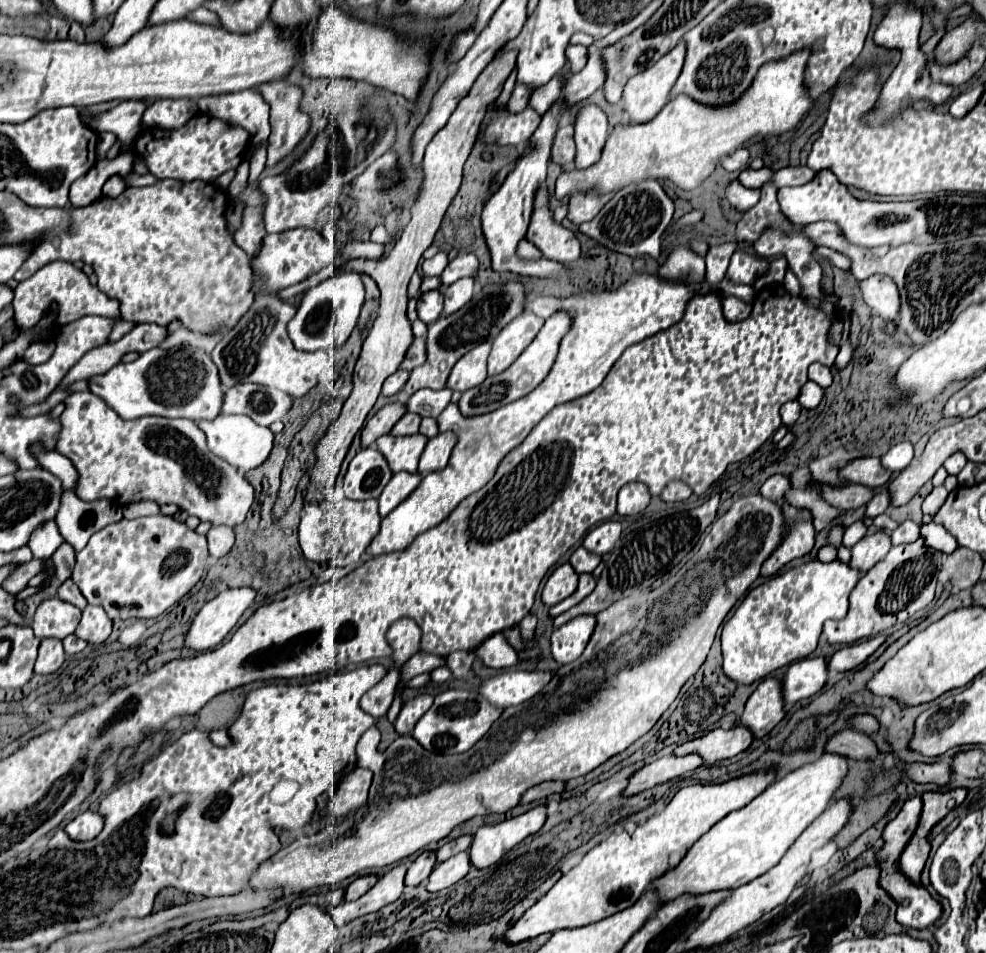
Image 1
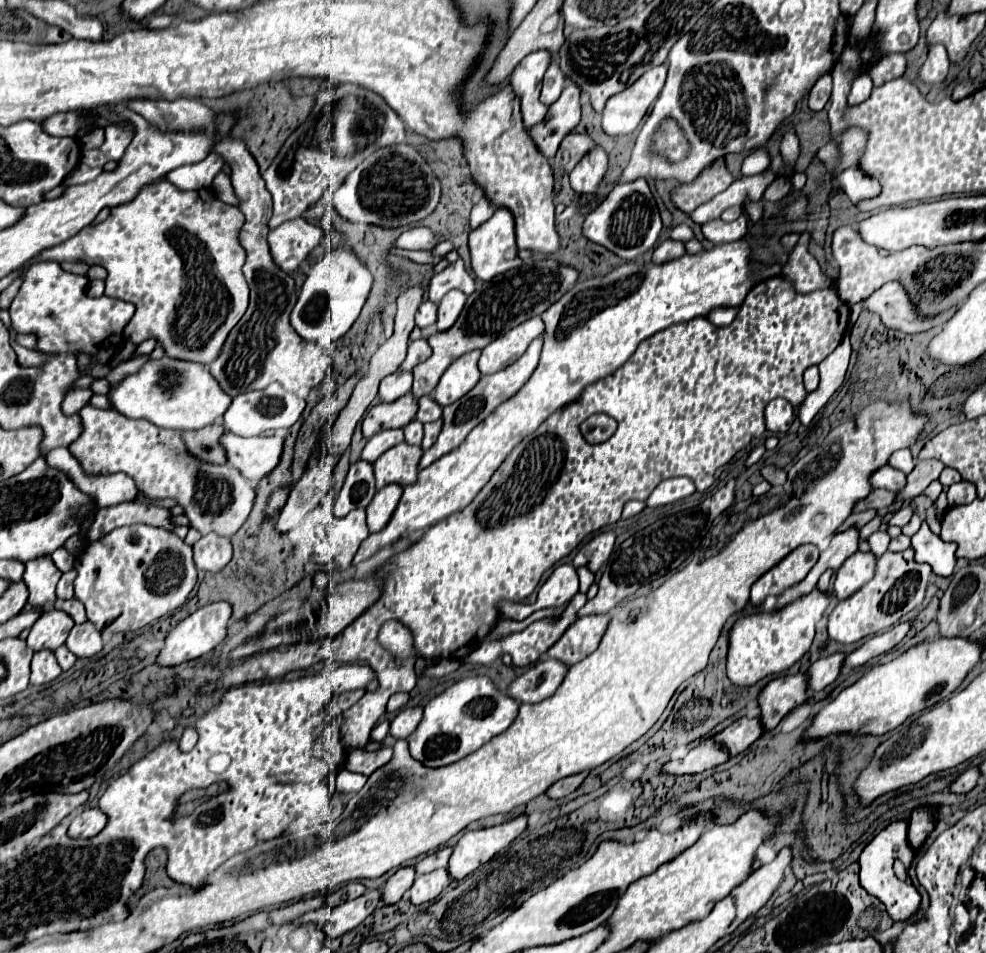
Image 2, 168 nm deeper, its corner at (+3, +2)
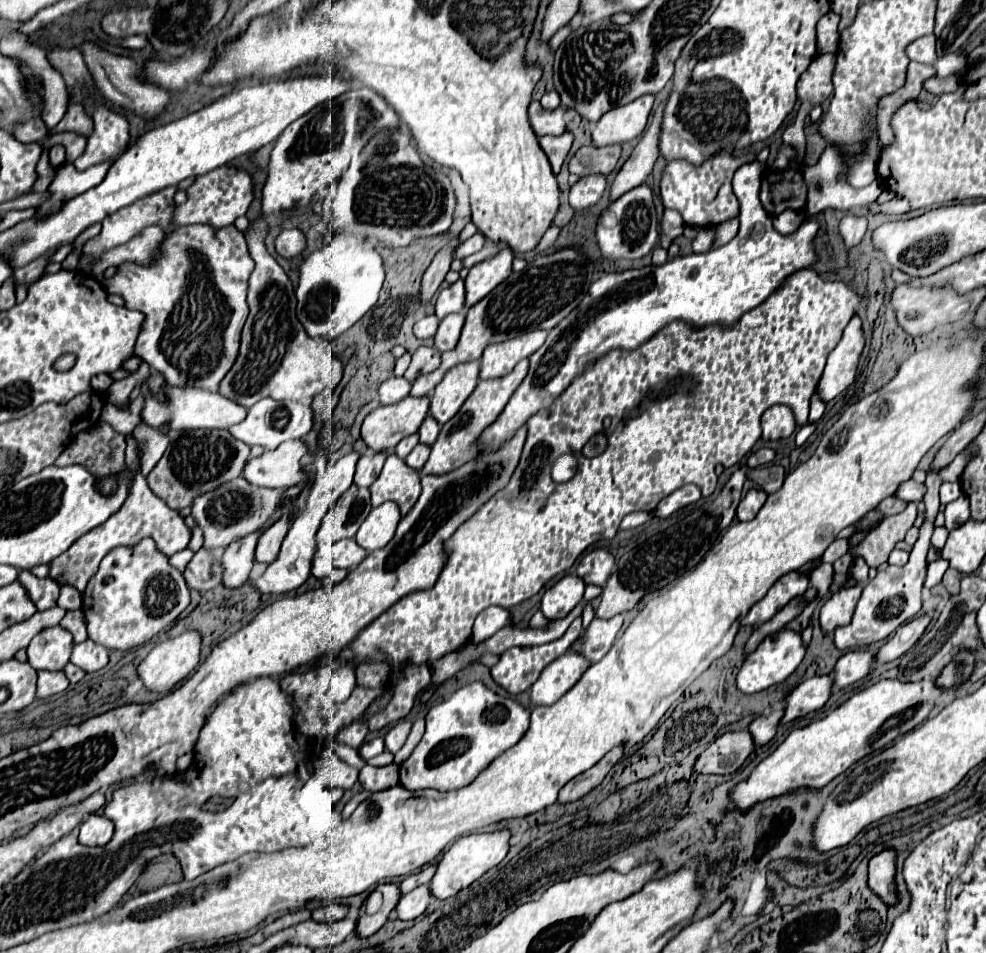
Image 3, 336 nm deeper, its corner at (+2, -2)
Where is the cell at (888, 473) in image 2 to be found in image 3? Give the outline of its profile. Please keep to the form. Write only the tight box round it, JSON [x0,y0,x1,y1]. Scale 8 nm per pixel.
[897,479,925,503]

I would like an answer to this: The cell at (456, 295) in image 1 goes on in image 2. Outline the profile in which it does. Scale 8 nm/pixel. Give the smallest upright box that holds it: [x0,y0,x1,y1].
[436,289,466,331]

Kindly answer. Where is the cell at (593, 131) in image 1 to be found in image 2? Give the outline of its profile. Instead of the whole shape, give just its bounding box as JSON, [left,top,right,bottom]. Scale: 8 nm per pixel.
[570,145,608,193]

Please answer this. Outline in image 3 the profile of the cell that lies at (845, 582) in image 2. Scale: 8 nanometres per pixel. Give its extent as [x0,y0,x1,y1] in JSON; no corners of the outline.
[819,585,861,633]

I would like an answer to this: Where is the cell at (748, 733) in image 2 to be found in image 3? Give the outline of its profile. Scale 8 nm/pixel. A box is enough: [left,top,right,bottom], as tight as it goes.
[749,709,785,745]

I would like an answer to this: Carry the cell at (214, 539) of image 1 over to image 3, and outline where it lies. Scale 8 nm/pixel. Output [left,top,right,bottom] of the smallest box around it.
[183,549,221,593]

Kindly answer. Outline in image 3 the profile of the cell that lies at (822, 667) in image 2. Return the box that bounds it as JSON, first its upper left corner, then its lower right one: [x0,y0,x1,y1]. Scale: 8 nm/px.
[831,651,875,689]

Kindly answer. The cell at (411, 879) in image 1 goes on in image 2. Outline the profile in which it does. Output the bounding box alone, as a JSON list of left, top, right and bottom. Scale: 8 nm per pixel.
[382,867,416,903]

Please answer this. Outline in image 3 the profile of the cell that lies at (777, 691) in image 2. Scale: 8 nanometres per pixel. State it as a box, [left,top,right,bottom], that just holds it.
[781,675,833,723]

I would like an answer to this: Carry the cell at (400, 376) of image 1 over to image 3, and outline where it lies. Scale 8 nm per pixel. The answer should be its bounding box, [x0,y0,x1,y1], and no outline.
[379,377,411,405]

